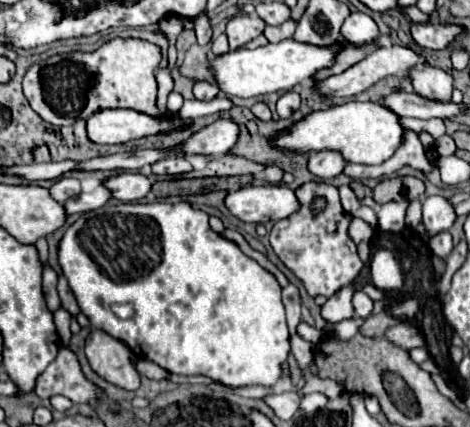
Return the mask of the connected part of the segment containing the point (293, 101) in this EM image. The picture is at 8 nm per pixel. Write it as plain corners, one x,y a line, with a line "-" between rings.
293,91
285,93
283,97
279,97
279,101
277,101
277,113
279,113
279,117
281,119
289,119
299,109
299,101
301,101
299,95
293,93

